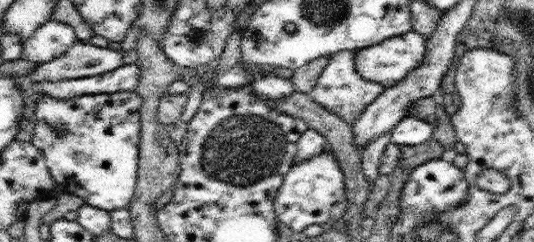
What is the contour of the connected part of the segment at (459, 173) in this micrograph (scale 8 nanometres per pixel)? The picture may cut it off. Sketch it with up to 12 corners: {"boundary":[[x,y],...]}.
{"boundary":[[432,159],[408,176],[404,211],[454,213],[468,195],[464,170]]}

